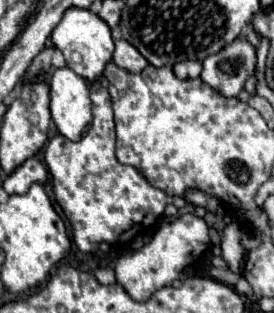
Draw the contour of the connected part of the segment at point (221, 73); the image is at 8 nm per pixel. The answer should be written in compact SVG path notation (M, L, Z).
M238 36L232 44L224 46L218 54L208 56L202 62L204 70L200 78L218 90L224 96L238 96L246 80L254 74L256 68L256 48L244 38Z

